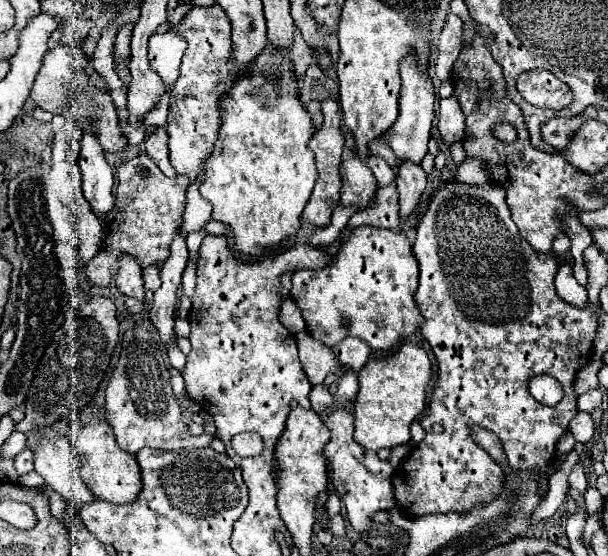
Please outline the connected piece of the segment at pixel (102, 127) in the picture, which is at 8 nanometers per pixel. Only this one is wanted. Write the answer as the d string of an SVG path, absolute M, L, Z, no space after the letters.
M66 45L50 49L44 55L40 73L36 75L34 87L30 91L30 97L24 103L22 113L30 113L32 109L44 109L44 111L58 113L58 115L62 115L66 111L72 111L82 129L86 125L90 125L88 119L94 117L102 149L110 151L110 153L122 153L126 149L126 137L120 131L118 117L116 117L116 107L114 107L112 97L110 97L108 91L100 91L96 87L90 87L90 83L88 83L90 73L92 73L92 69L88 67L86 55L80 49L66 47Z

